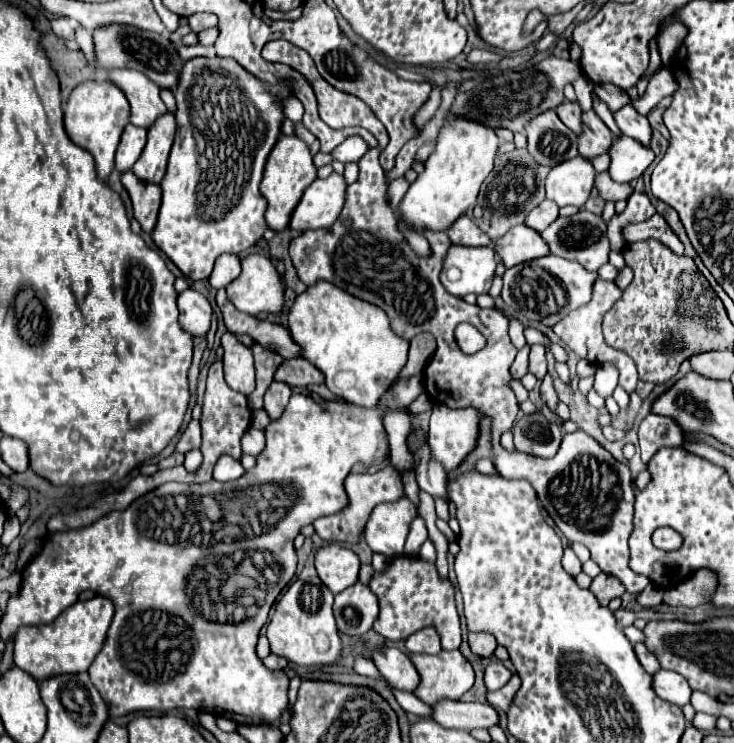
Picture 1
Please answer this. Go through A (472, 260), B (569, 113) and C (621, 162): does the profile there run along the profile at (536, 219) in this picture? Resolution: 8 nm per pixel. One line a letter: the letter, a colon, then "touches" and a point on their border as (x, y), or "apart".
A: apart
B: apart
C: apart

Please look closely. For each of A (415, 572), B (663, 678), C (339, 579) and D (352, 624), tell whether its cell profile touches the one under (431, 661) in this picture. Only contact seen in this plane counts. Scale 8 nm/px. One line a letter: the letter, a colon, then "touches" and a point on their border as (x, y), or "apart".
A: touches (450, 650)
B: apart
C: apart
D: apart

